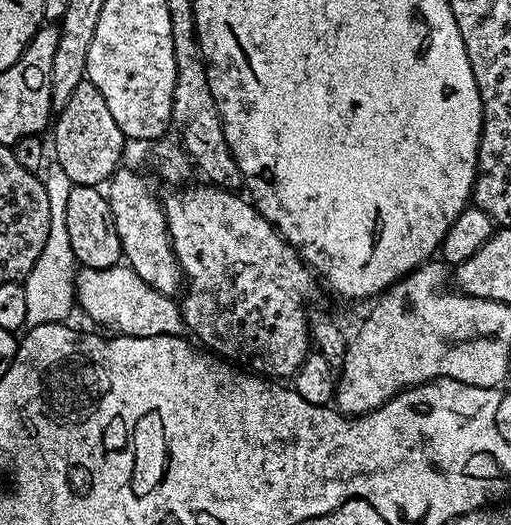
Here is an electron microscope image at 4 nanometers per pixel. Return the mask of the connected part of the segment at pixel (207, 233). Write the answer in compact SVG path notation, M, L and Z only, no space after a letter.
M221 185L193 186L173 189L163 199L173 252L181 267L181 274L187 280L187 291L189 287L189 296L185 300L182 298L179 303L186 328L190 332L193 330L198 335L196 338L200 346L212 354L244 365L250 372L262 377L274 381L288 380L297 374L305 358L311 354L309 316L305 302L316 293L318 280L302 255L258 213L248 198L240 199L217 187Z

